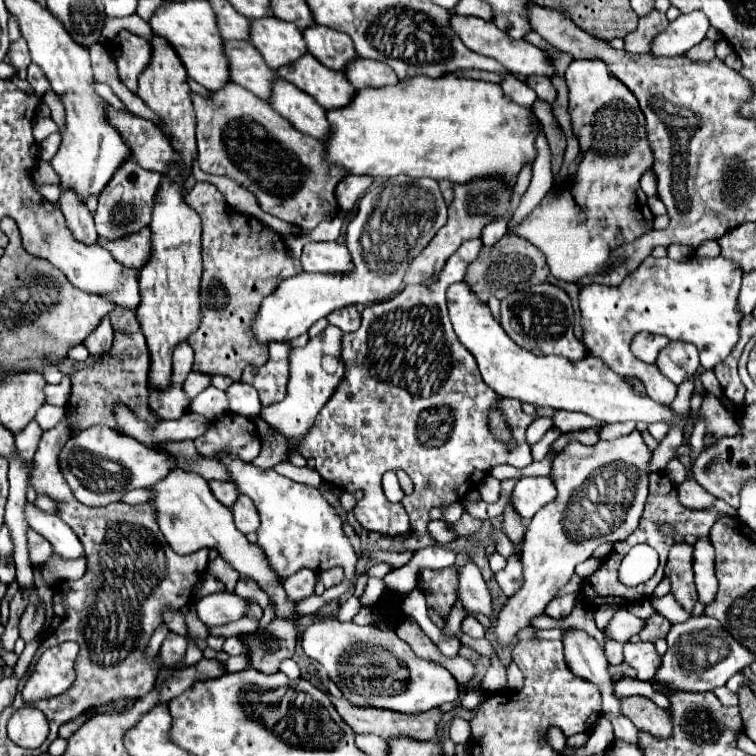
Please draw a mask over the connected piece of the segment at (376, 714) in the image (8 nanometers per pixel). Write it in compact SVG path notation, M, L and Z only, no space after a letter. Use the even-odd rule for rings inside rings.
M329 695L333 707L337 709L337 713L341 715L341 719L355 731L355 733L373 733L379 735L383 739L391 739L391 737L411 737L417 741L433 741L437 737L437 727L441 723L441 709L433 709L427 713L419 713L419 715L405 715L405 713L397 713L397 711L389 711L389 709L377 709L377 707L357 707L353 703L349 703L345 697L337 699L333 695Z

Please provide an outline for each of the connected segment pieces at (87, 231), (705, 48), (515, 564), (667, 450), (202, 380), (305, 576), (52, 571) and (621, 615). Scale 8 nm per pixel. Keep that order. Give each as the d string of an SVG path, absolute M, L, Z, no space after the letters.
M63 193L63 197L59 199L59 207L73 237L81 243L95 245L99 235L95 233L93 217L85 205L79 205L79 201L75 201L75 193Z
M703 39L691 53L687 53L687 57L695 57L695 61L711 61L711 57L715 57L715 41Z
M513 555L507 559L507 567L503 571L499 571L495 575L499 587L503 589L503 593L507 597L513 597L515 591L519 591L523 587L523 571L521 571L521 563L519 563L519 557Z
M671 427L669 435L659 443L659 447L653 451L651 455L651 461L647 465L647 473L653 473L653 471L663 471L665 465L675 457L675 451L677 447L683 443L683 433L679 427Z
M189 373L183 383L183 391L189 397L189 401L193 401L209 385L211 385L211 377L203 377L203 373Z
M301 569L299 573L295 573L295 577L287 577L283 581L283 587L293 601L301 601L313 595L315 579L317 579L317 573L313 569Z
M51 557L51 561L43 567L43 577L47 585L53 585L55 579L79 579L85 573L85 557L79 561L63 561L61 557Z
M621 609L615 613L615 617L611 619L609 627L605 629L605 633L621 643L627 643L633 635L637 635L641 629L645 627L645 619L639 619L635 615L631 615L627 609Z

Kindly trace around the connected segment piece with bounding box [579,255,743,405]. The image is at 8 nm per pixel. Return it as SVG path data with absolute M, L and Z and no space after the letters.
M647 257L631 275L623 279L619 287L605 287L605 285L587 285L579 293L579 309L581 309L581 327L583 327L583 345L589 349L591 355L603 357L611 369L619 375L629 375L637 377L643 381L645 391L651 399L657 399L663 405L669 405L671 399L675 399L675 389L677 385L671 385L667 377L659 373L655 364L641 363L635 359L635 355L629 351L631 339L641 333L659 333L669 339L679 339L693 343L699 349L701 355L701 367L703 369L713 369L719 361L723 361L733 347L739 341L739 323L743 319L743 313L739 311L739 289L741 289L741 267L735 261L729 261L725 257L691 257L687 261L673 261L669 257L655 259Z

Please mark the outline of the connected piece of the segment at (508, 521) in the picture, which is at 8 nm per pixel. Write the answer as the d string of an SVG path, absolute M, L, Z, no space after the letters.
M507 505L507 509L505 509L505 521L503 521L503 525L505 525L505 535L513 541L513 545L517 545L519 547L519 541L523 539L523 529L525 529L525 521L519 521L519 515L511 509L511 505Z

